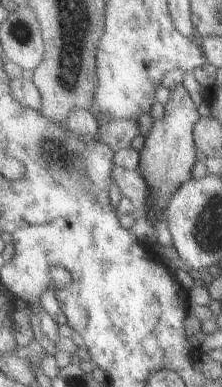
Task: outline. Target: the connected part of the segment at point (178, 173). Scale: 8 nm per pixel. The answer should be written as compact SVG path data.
M183 83L175 85L170 91L166 114L163 119L154 120L154 126L146 135L146 142L141 150L142 160L138 167L153 189L153 201L157 211L161 211L163 215L173 203L177 191L193 179L193 167L203 158L196 143L196 127L202 118L199 106Z

